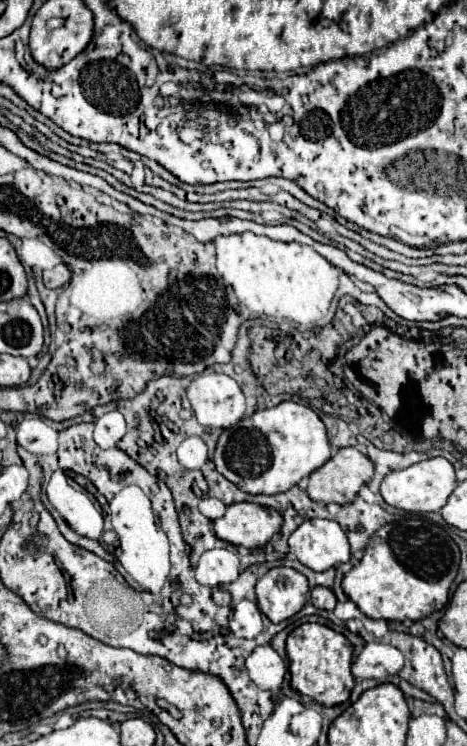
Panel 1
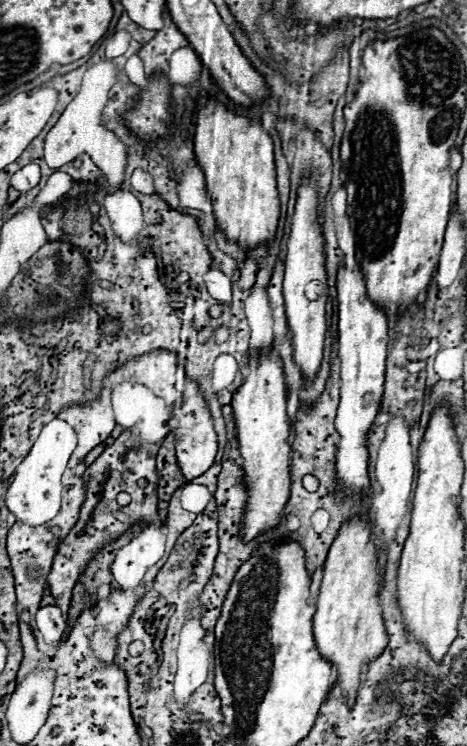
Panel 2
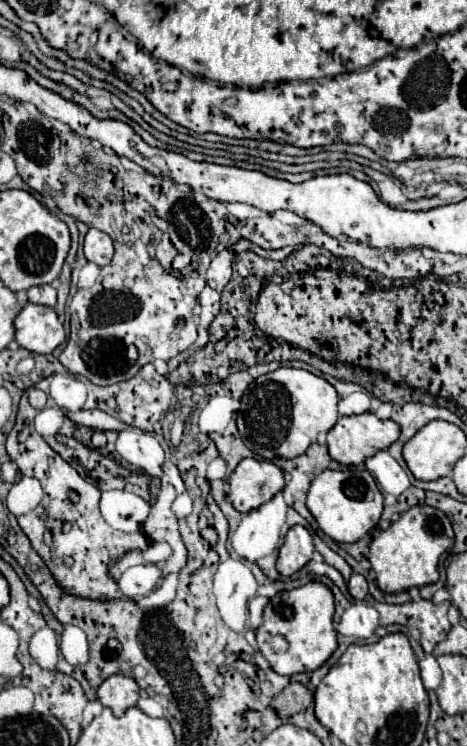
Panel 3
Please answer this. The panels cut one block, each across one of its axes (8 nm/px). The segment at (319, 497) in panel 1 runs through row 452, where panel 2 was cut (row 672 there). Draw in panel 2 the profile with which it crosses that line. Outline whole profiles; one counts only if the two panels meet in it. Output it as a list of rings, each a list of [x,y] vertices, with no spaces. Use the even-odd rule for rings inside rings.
[[[354,516],[342,526],[328,552],[322,588],[312,620],[318,652],[336,668],[336,686],[342,690],[342,696],[346,698],[346,704],[350,708],[354,706],[356,694],[362,684],[362,666],[366,662],[374,662],[388,642],[382,624],[378,592],[380,580],[374,534],[370,532],[370,526],[362,522],[362,516]]]

